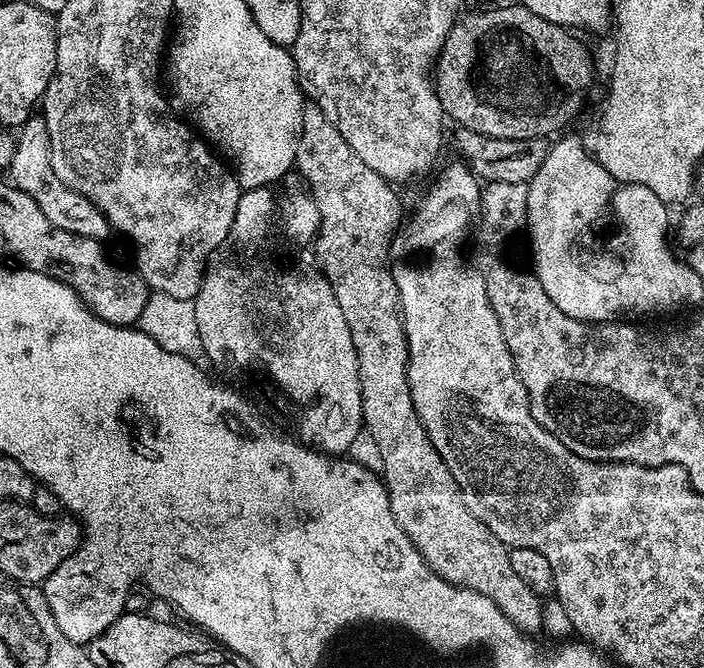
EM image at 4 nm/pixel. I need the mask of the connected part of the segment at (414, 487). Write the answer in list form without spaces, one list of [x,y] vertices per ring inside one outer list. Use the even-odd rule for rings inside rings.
[[[305,103],[302,122],[304,125],[298,138],[298,154],[294,168],[297,173],[304,172],[308,179],[307,191],[314,206],[318,206],[320,231],[314,241],[316,256],[320,259],[318,268],[332,284],[338,306],[342,306],[342,314],[350,326],[350,338],[358,354],[363,431],[368,432],[370,438],[374,438],[378,451],[382,454],[382,479],[390,498],[390,510],[394,510],[398,526],[406,530],[406,538],[414,542],[418,554],[422,554],[433,572],[437,572],[442,579],[455,584],[457,588],[469,588],[495,602],[501,614],[521,632],[539,633],[542,629],[541,597],[537,596],[534,590],[530,590],[530,586],[526,586],[526,582],[522,582],[518,574],[514,574],[514,566],[510,566],[508,545],[503,544],[478,518],[474,518],[474,514],[470,514],[458,482],[454,482],[454,474],[450,474],[446,462],[442,462],[438,450],[434,450],[414,410],[408,385],[408,343],[400,317],[400,291],[392,277],[390,263],[388,264],[388,247],[392,244],[392,235],[398,232],[398,225],[401,223],[400,200],[392,190],[393,185],[374,170],[370,170],[370,166],[366,166],[366,162],[362,162],[362,158],[358,158],[354,150],[350,150],[346,138],[338,134],[330,118],[322,114],[317,104]]]

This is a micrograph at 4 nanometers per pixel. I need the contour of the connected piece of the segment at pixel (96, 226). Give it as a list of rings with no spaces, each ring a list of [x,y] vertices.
[[[43,115],[29,116],[27,122],[20,125],[15,137],[14,156],[6,169],[7,175],[12,175],[10,180],[14,187],[34,198],[38,210],[42,210],[42,214],[50,218],[53,228],[66,230],[82,238],[107,241],[108,232],[110,233],[108,219],[86,197],[70,190],[70,186],[66,186],[66,182],[62,182],[62,178],[54,174],[52,159],[48,156],[48,131]]]

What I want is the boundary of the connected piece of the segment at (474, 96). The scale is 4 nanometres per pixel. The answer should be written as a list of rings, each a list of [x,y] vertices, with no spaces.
[[[512,2],[505,8],[488,8],[485,12],[476,12],[473,16],[461,15],[456,23],[452,25],[450,34],[444,39],[444,45],[440,51],[440,57],[436,59],[434,69],[434,83],[436,85],[436,96],[440,99],[440,105],[445,117],[449,121],[461,124],[461,129],[469,132],[477,132],[480,136],[490,138],[514,138],[515,140],[538,140],[551,137],[551,132],[560,134],[564,128],[584,108],[588,100],[588,91],[592,88],[592,56],[584,49],[584,44],[579,40],[579,35],[573,34],[569,29],[558,26],[554,22],[546,22],[546,18],[538,18],[532,10],[526,10],[518,2]]]

